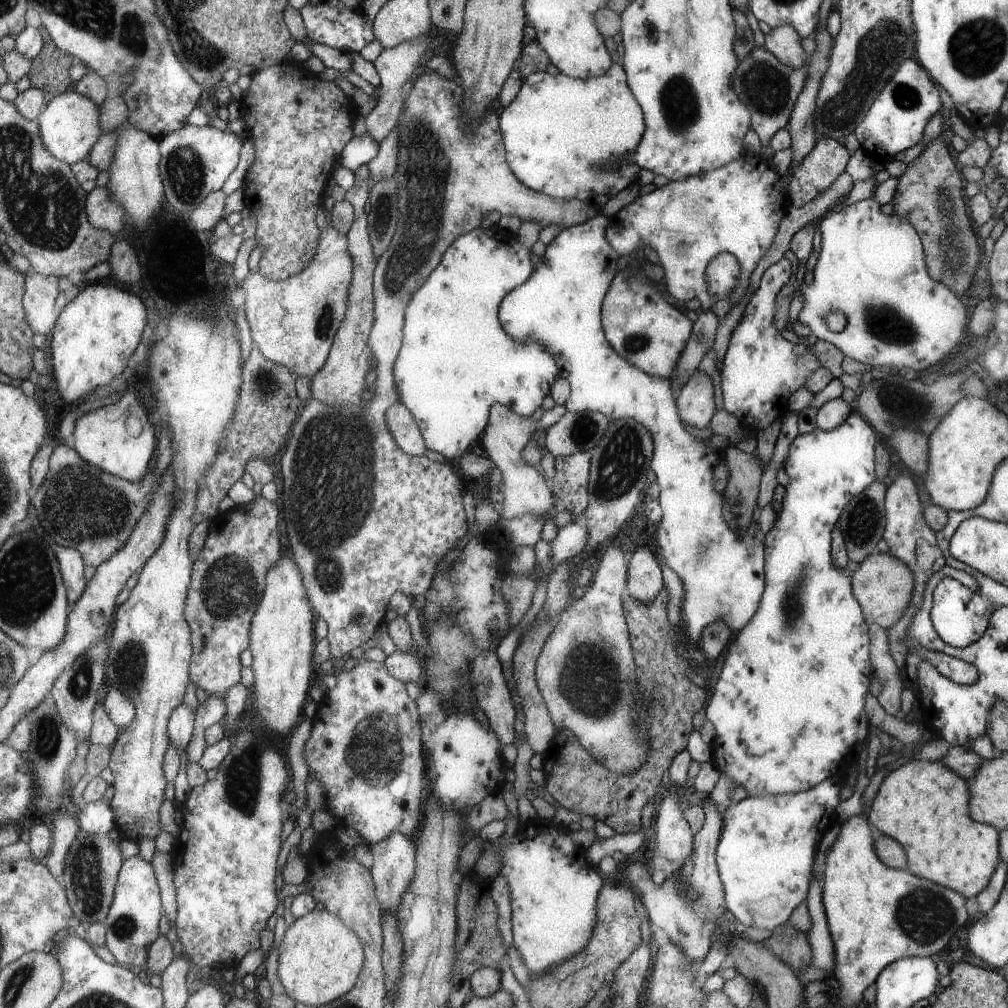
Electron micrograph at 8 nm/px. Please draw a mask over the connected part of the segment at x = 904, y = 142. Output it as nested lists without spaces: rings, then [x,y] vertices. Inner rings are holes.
[[[905,59],[879,91],[867,109],[863,120],[854,128],[860,147],[873,160],[886,162],[897,152],[903,152],[921,140],[923,128],[933,114],[943,108],[935,84],[927,78],[925,69],[913,59]]]

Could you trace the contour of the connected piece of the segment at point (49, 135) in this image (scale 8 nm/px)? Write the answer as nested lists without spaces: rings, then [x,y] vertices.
[[[77,91],[60,94],[48,105],[44,105],[37,120],[39,121],[43,142],[58,159],[71,165],[87,161],[89,153],[104,134],[101,128],[99,104]]]

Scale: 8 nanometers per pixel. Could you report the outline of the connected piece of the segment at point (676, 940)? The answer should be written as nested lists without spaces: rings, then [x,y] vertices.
[[[704,796],[702,809],[705,821],[702,828],[693,834],[693,852],[690,857],[676,869],[668,873],[659,885],[651,881],[650,866],[639,864],[639,861],[625,860],[620,865],[624,868],[624,877],[640,891],[640,900],[645,908],[645,917],[654,928],[661,928],[668,939],[678,946],[686,959],[702,961],[710,948],[718,919],[726,912],[724,890],[716,869],[716,844],[721,832],[722,819],[716,812],[716,805]]]

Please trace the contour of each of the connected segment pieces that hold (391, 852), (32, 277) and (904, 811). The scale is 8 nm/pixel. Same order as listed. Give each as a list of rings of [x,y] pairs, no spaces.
[[[399,831],[390,832],[387,838],[375,844],[366,844],[372,854],[371,878],[374,879],[375,896],[381,907],[381,922],[389,914],[396,918],[405,888],[413,881],[413,844],[409,837]]]
[[[30,267],[26,274],[24,305],[30,325],[37,334],[49,337],[57,322],[55,302],[59,298],[59,279],[42,275]]]
[[[910,759],[905,764],[901,764],[885,775],[866,813],[867,819],[869,819],[875,832],[883,833],[892,839],[895,838],[899,844],[907,846],[907,870],[911,870],[911,874],[915,874],[919,878],[927,878],[927,880],[931,880],[935,884],[954,890],[957,894],[962,894],[965,898],[973,898],[976,894],[981,893],[989,884],[989,876],[993,876],[994,870],[997,868],[999,856],[997,856],[997,829],[991,828],[991,825],[977,824],[967,814],[967,800],[970,798],[970,791],[967,792],[967,790],[969,790],[967,780],[955,774],[954,771],[949,770],[946,766],[943,766],[941,762]]]

